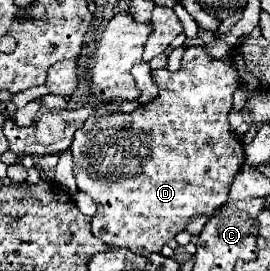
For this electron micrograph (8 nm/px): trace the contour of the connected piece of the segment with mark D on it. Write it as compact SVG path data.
M193 45L183 53L183 67L179 71L171 73L159 69L153 71L153 79L159 87L159 97L139 105L133 113L89 117L71 145L77 187L79 191L89 193L97 205L97 213L91 219L93 235L107 245L125 247L135 255L161 253L163 245L187 229L189 219L213 213L221 207L245 161L243 143L231 133L227 117L233 103L233 91L241 85L229 55L215 59L203 45Z

